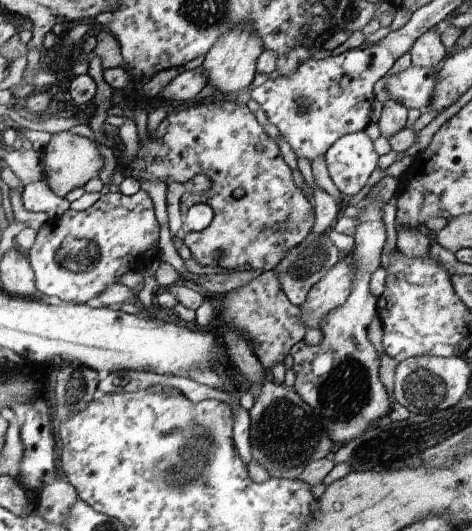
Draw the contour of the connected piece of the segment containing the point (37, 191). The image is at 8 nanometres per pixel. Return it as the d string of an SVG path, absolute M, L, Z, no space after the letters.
M46 180L27 184L22 192L21 199L26 210L44 212L51 219L64 214L71 205L65 197L54 194Z

